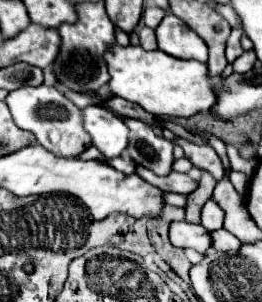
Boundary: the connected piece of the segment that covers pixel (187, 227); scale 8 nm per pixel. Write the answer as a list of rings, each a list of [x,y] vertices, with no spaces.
[[[187,221],[171,223],[169,239],[175,247],[191,247],[199,253],[205,253],[211,247],[211,233],[203,225],[193,225]]]

